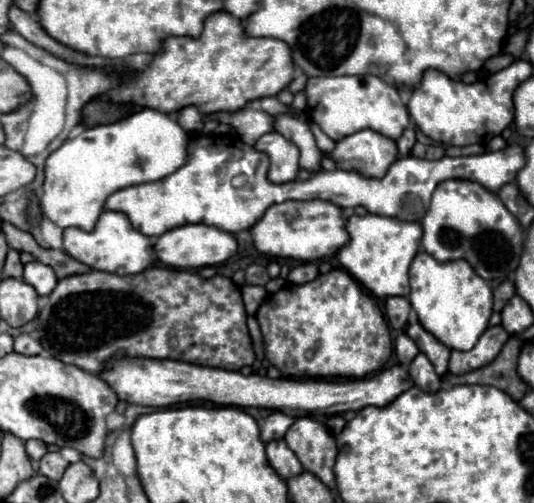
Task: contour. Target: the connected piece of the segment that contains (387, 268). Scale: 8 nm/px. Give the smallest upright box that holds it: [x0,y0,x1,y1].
[336,215,422,297]

